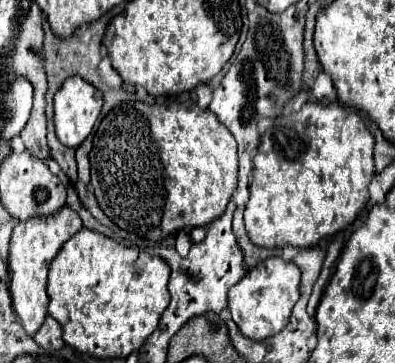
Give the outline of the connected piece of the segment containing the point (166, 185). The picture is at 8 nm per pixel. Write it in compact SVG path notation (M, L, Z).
M126 101L116 105L100 123L90 151L92 187L106 217L134 235L160 241L182 229L204 227L218 219L236 189L238 155L232 133L208 109L202 111L194 101L172 103L168 107Z

